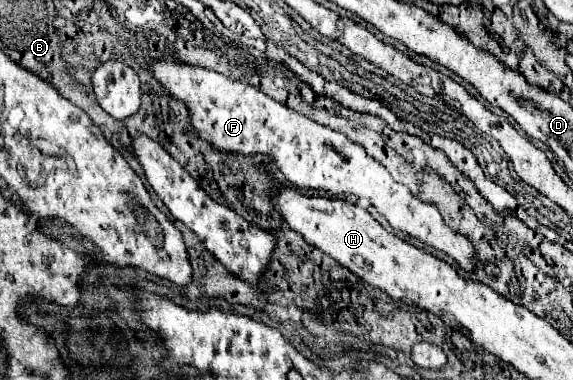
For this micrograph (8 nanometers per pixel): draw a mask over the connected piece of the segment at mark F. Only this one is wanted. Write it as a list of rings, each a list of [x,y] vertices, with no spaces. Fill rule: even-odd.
[[[152,61],[150,69],[172,97],[188,105],[194,129],[216,149],[244,155],[266,153],[276,161],[284,177],[302,189],[366,197],[396,231],[404,231],[422,243],[444,251],[462,269],[470,271],[474,267],[472,243],[450,231],[434,205],[420,201],[408,191],[408,187],[396,183],[390,173],[364,151],[364,147],[352,143],[342,133],[322,127],[264,95],[260,89],[242,81],[232,81],[216,71],[178,61]]]

